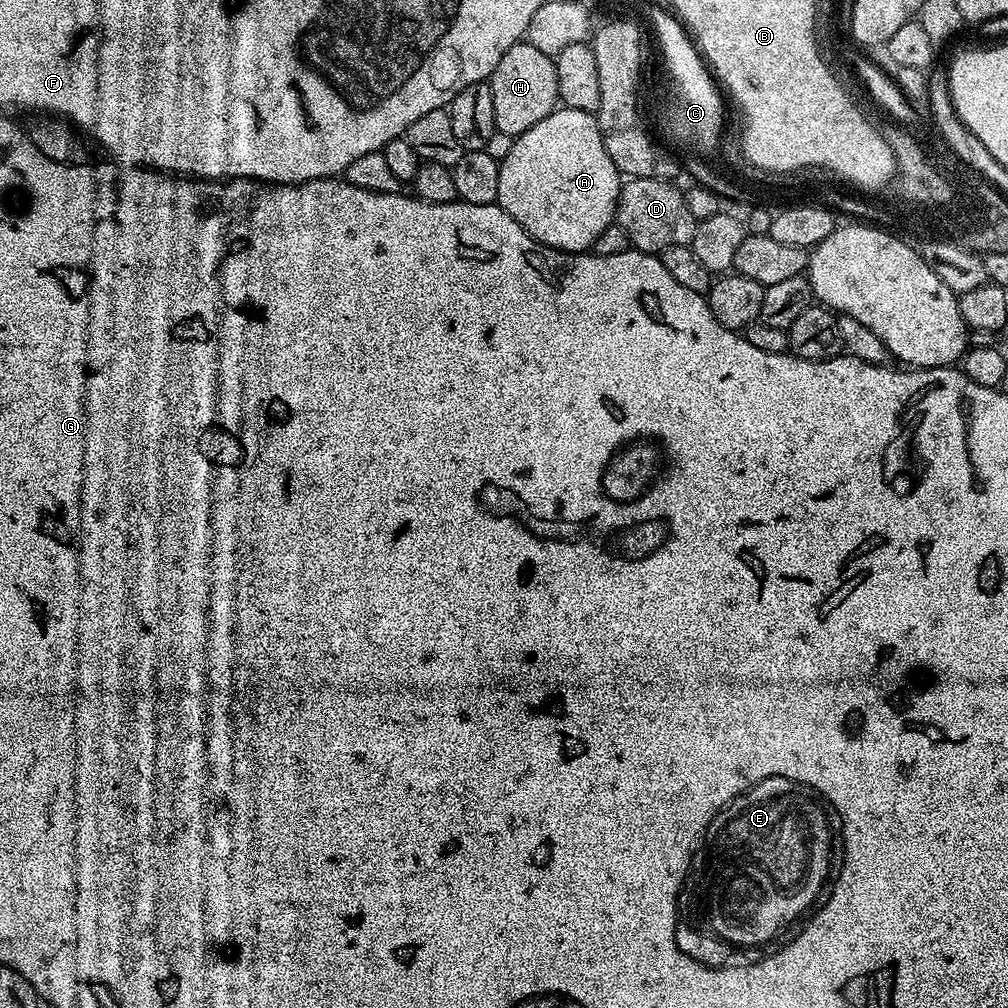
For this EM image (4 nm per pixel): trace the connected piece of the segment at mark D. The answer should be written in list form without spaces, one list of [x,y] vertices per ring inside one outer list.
[[[637,176],[621,183],[615,223],[626,230],[628,243],[635,251],[658,254],[666,250],[666,246],[691,245],[698,221],[690,214],[690,206],[686,206],[684,192],[674,185],[666,180]]]

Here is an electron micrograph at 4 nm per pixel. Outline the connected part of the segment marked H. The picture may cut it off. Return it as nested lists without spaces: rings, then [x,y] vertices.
[[[517,42],[502,54],[498,66],[490,77],[494,94],[494,122],[497,132],[521,136],[530,126],[538,126],[542,118],[556,111],[560,95],[558,94],[558,74],[553,57],[542,54],[527,42]]]

